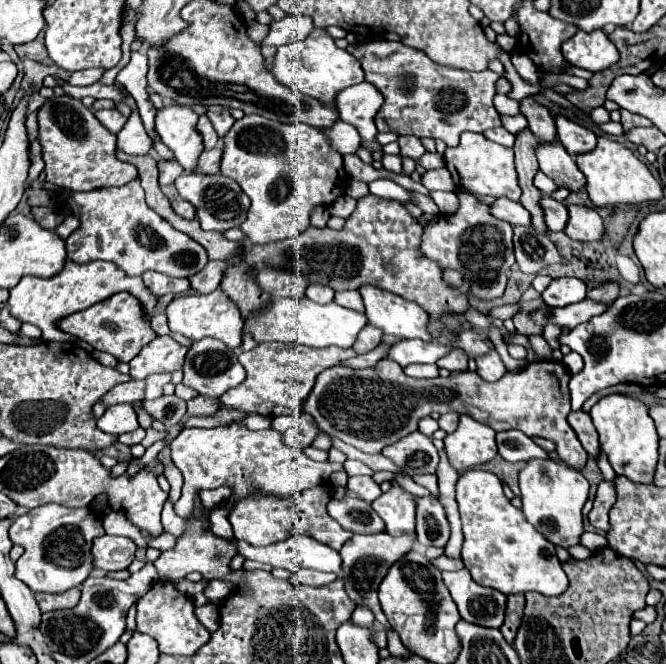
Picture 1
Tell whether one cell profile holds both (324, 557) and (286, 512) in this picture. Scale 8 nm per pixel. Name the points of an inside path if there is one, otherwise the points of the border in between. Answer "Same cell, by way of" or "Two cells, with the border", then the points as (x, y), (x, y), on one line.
Two cells, with the border (238, 540), (253, 546), (264, 546), (289, 539), (292, 535), (300, 534), (307, 535), (337, 550)

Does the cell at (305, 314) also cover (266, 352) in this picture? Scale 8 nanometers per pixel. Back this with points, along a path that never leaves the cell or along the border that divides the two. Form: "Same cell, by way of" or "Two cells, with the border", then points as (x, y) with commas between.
Two cells, with the border (259, 344), (263, 342), (280, 342), (295, 343), (298, 345), (317, 348), (326, 348), (331, 346), (341, 347), (342, 349), (352, 348)

